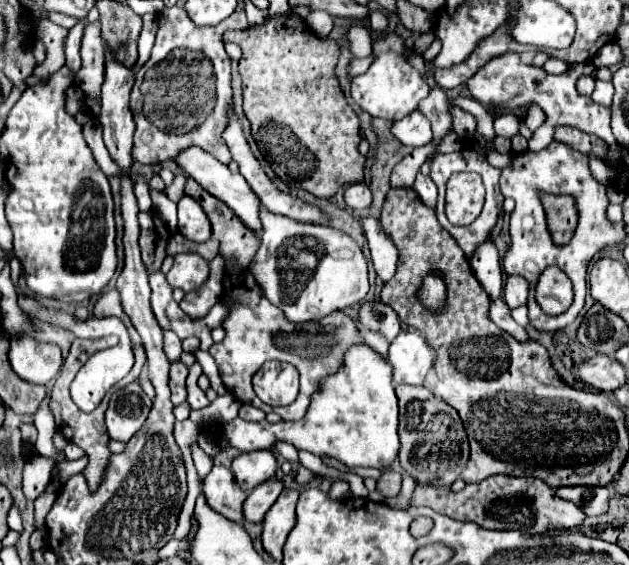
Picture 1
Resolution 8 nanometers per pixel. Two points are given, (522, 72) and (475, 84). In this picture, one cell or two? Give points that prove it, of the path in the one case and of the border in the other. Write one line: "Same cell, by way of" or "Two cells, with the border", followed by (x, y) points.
Same cell, by way of (510, 72), (501, 78)

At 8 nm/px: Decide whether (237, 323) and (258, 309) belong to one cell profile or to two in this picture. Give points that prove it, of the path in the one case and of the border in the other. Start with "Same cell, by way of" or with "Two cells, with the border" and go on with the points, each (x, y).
Same cell, by way of (263, 324)

